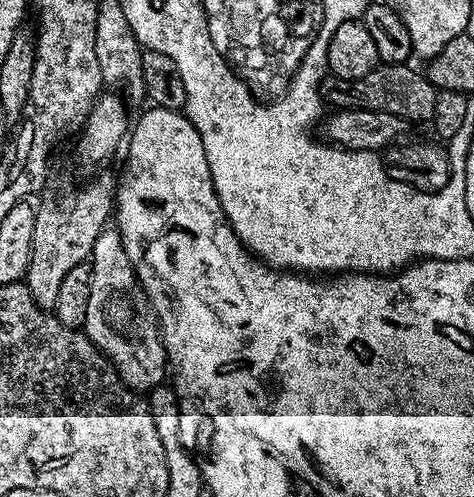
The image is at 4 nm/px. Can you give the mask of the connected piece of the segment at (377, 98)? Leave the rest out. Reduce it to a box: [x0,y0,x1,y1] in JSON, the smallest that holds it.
[320,63,437,124]

